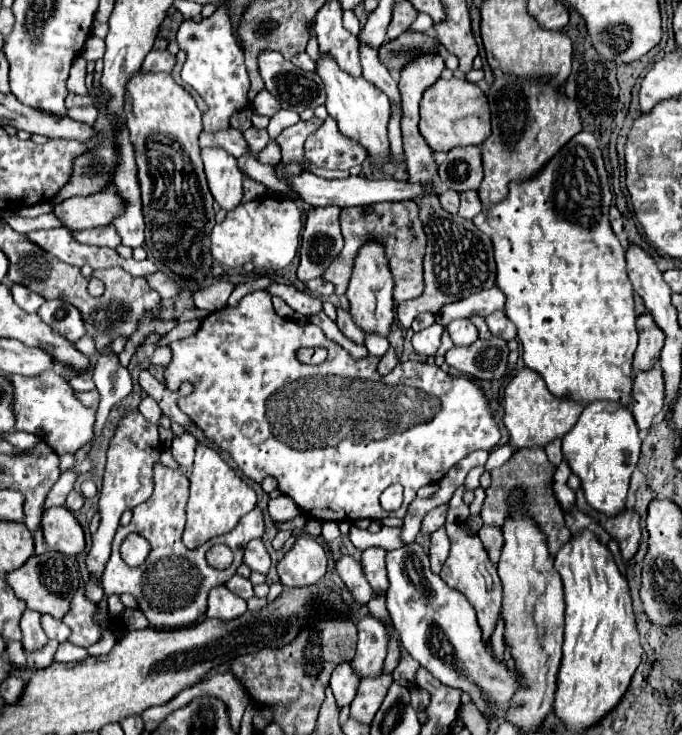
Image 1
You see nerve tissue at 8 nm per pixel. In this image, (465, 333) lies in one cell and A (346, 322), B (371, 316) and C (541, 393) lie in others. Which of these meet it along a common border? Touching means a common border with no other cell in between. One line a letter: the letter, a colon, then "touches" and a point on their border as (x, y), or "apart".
A: apart
B: apart
C: apart

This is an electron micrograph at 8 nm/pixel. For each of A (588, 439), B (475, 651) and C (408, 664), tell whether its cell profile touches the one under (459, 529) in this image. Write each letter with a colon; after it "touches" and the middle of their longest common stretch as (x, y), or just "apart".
A: apart
B: touches (468, 602)
C: apart

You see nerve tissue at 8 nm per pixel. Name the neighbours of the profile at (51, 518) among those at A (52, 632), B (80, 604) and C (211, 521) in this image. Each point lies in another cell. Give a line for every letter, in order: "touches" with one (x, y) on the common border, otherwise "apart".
A: apart
B: apart
C: apart

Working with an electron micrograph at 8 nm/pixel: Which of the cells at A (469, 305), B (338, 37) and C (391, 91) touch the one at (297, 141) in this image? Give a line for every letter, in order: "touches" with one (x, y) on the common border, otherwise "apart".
A: apart
B: apart
C: apart

